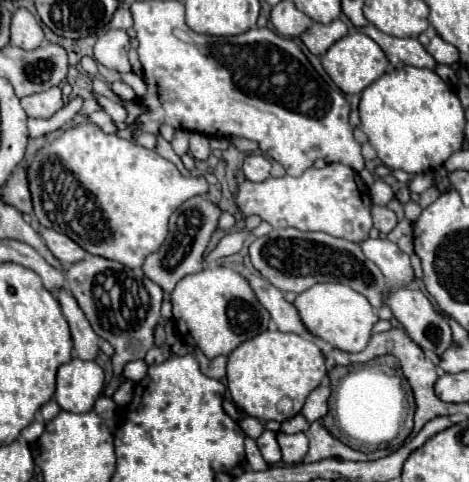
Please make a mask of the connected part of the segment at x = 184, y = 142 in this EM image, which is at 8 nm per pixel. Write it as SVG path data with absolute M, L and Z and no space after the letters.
M176 131L174 139L172 139L172 147L178 155L188 153L188 133L186 131Z

